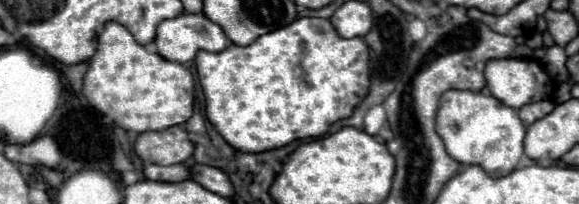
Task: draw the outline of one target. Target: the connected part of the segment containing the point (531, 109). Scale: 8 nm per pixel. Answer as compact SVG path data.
M539 101L539 103L529 103L529 105L523 105L519 109L519 119L523 121L523 125L531 125L535 123L537 119L545 117L547 113L551 113L555 109L555 103L553 101Z

